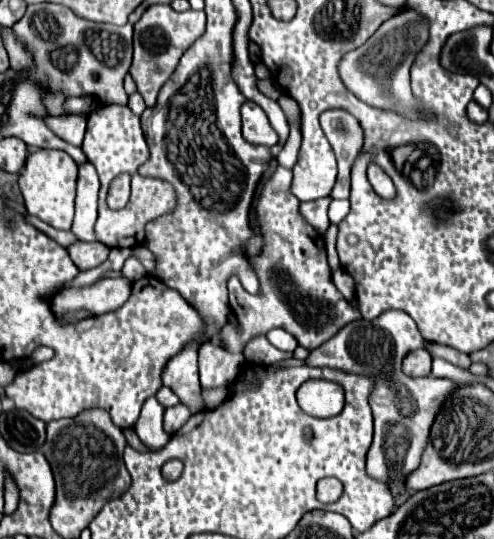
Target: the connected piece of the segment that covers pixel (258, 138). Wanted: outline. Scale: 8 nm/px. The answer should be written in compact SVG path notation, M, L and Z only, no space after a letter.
M250 100L241 106L241 118L243 118L243 138L255 145L274 146L278 142L278 136L273 130L268 117L263 109Z

